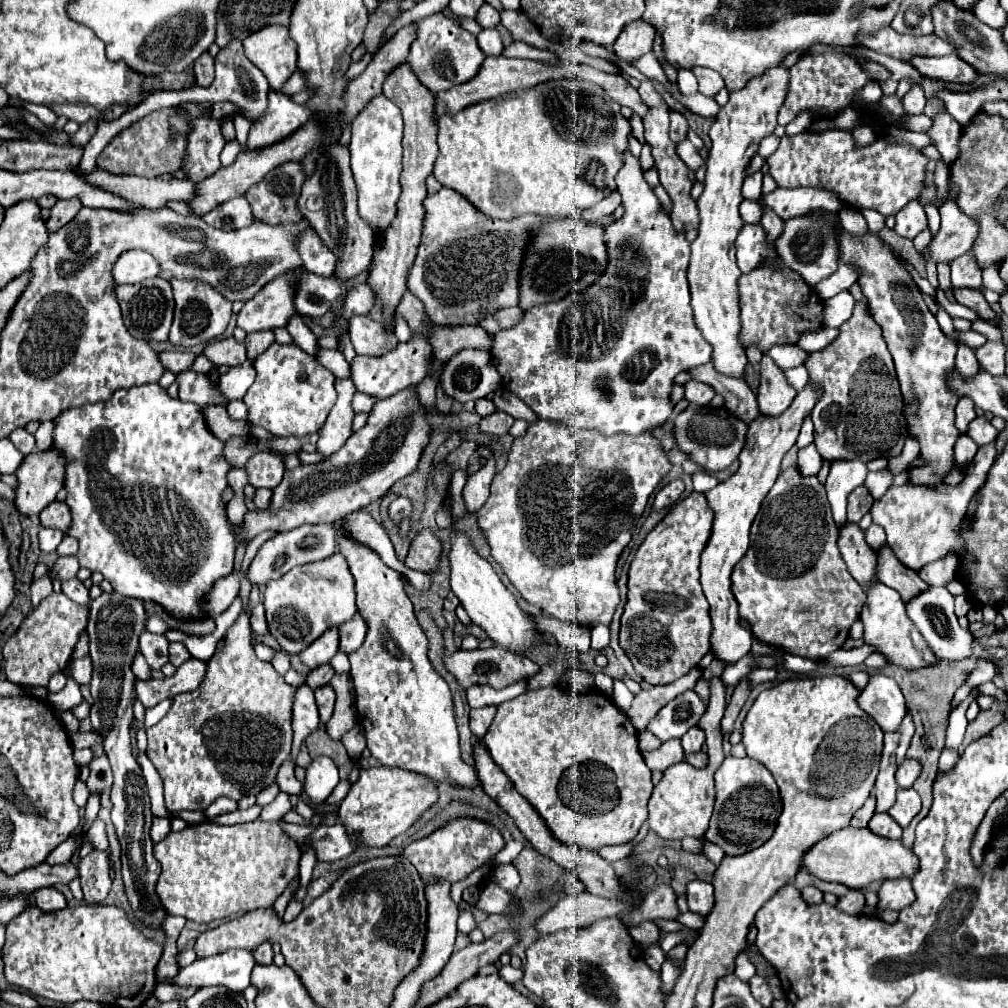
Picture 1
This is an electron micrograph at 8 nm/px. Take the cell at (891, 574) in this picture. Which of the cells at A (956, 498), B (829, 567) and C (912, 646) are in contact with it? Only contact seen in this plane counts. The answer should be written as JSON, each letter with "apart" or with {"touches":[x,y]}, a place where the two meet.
{"A":{"touches":[899,559]},"B":"apart","C":{"touches":[892,588]}}

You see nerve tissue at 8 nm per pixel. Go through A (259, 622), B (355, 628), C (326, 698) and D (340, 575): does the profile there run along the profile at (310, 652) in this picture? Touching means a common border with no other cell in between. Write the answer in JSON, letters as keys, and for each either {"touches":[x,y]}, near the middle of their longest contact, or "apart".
{"A":"apart","B":{"touches":[338,637]},"C":"apart","D":{"touches":[318,636]}}

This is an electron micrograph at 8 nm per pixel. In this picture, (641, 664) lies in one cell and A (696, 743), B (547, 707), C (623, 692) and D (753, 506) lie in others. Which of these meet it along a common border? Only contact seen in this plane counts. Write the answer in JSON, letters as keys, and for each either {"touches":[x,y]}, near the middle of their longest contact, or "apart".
{"A":"apart","B":"apart","C":"apart","D":{"touches":[700,572]}}

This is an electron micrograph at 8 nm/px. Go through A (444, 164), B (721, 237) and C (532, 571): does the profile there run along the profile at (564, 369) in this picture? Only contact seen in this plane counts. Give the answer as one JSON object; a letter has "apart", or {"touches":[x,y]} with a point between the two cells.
{"A":{"touches":[620,168]},"B":{"touches":[692,308]},"C":{"touches":[594,429]}}

